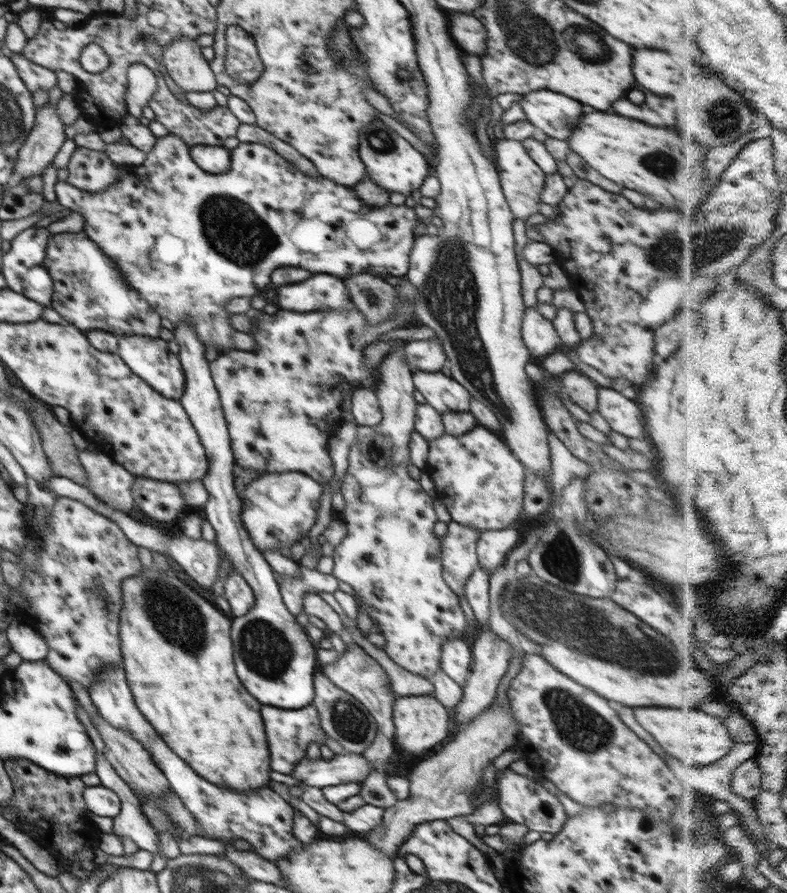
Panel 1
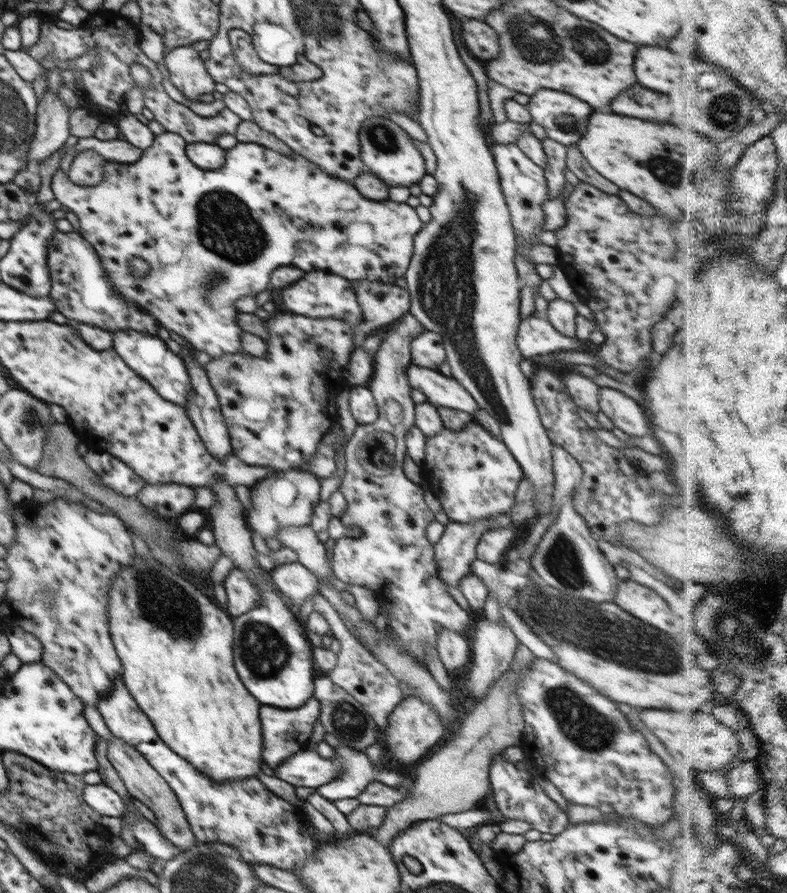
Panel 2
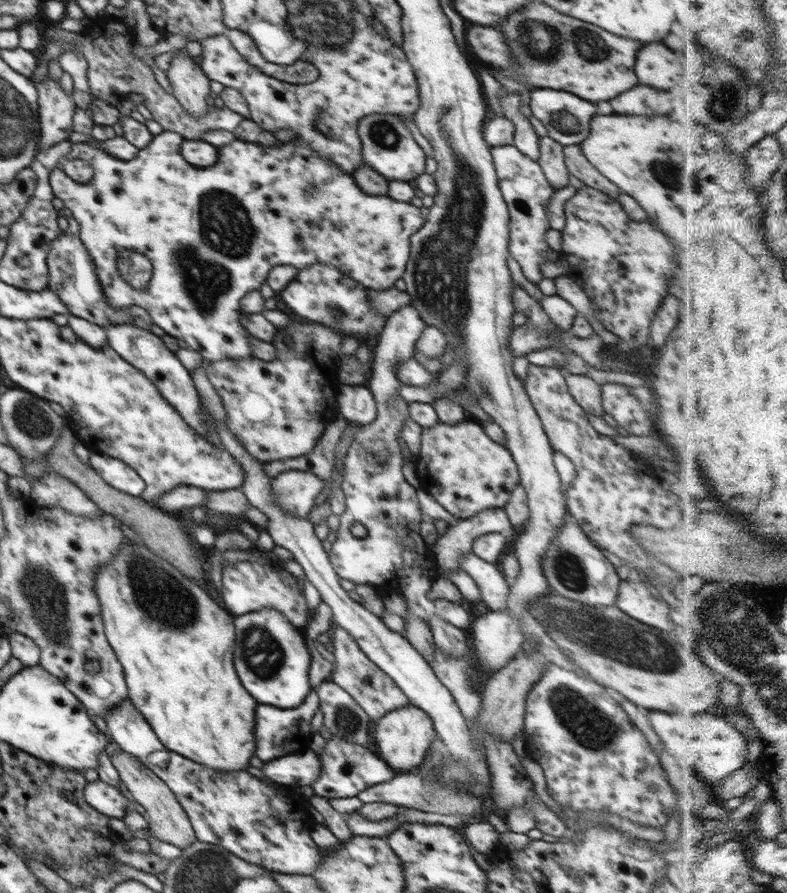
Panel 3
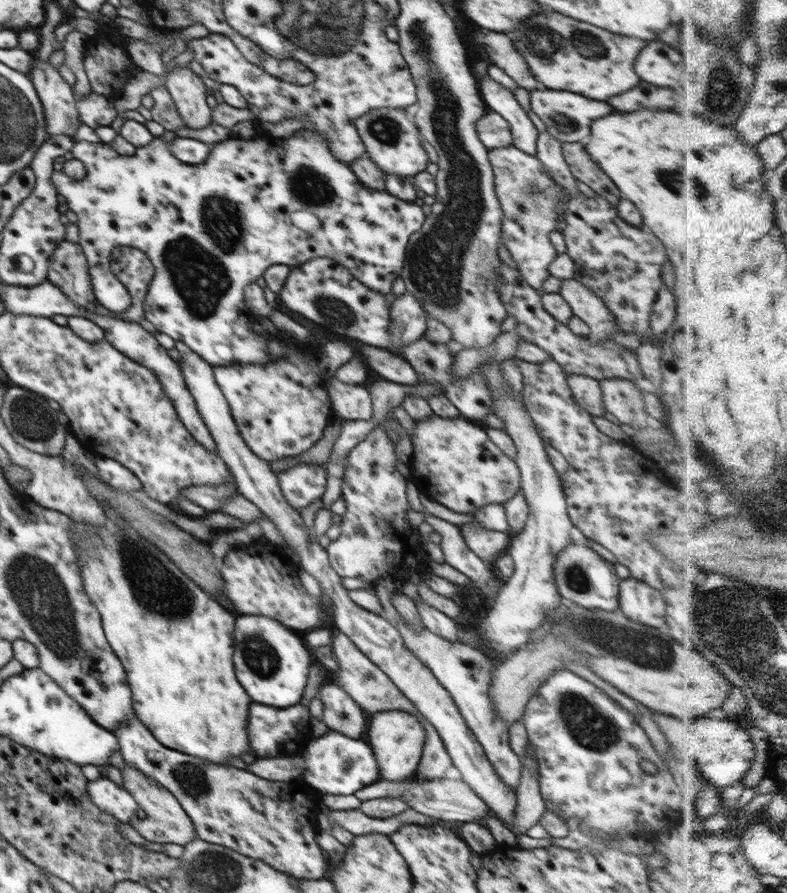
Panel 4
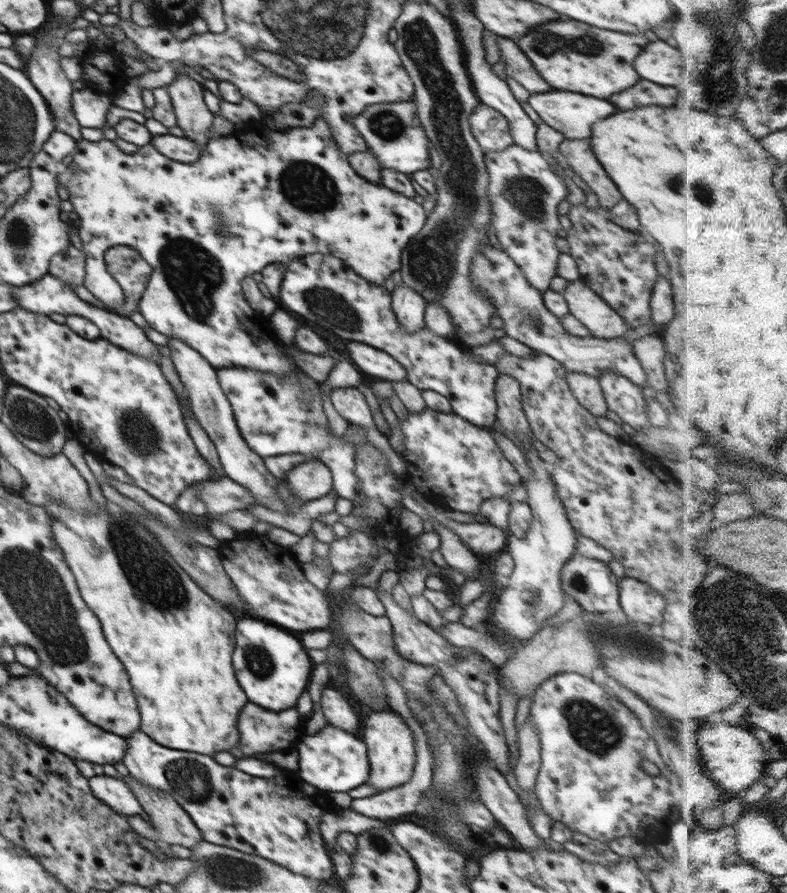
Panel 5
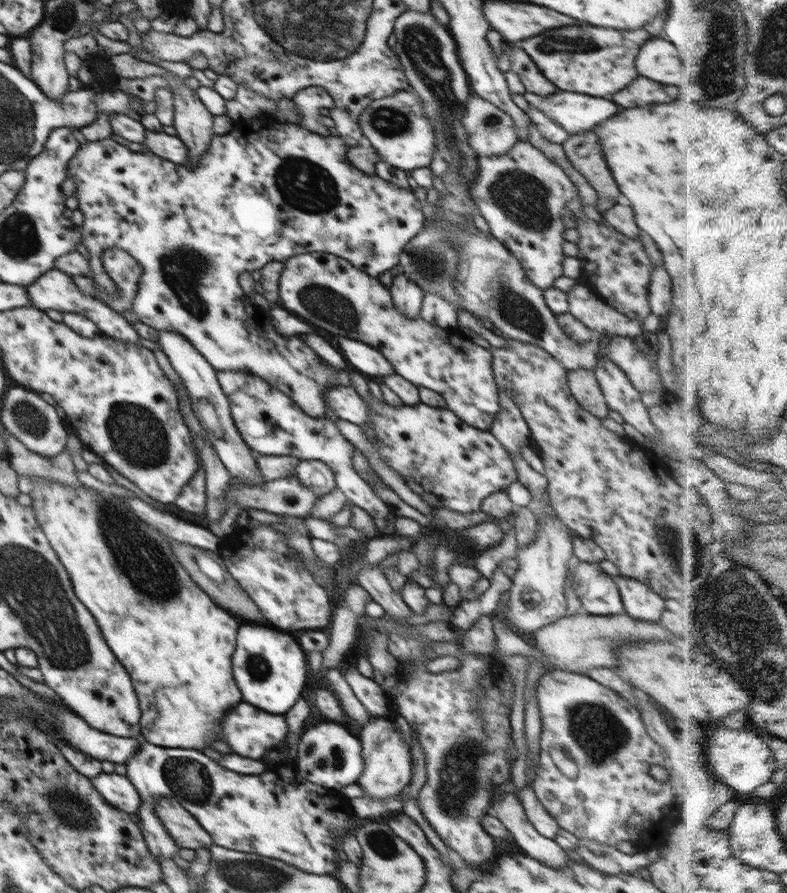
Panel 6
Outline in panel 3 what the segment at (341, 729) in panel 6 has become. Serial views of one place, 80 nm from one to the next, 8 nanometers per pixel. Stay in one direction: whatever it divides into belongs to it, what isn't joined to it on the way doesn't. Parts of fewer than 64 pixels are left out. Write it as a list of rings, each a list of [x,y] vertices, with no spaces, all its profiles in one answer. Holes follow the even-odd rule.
[[[334,736],[326,740],[323,751],[318,754],[320,764],[320,777],[310,785],[315,796],[324,799],[352,798],[357,797],[362,790],[383,782],[390,782],[397,775],[388,768],[386,762],[372,752],[371,748],[362,745],[348,743]]]

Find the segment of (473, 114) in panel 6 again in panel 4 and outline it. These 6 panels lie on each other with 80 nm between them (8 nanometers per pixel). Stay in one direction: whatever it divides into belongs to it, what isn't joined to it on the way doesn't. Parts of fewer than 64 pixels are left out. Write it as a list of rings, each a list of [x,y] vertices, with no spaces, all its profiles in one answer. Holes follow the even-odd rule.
[[[492,110],[478,119],[477,133],[488,150],[512,145],[513,138],[508,121]]]

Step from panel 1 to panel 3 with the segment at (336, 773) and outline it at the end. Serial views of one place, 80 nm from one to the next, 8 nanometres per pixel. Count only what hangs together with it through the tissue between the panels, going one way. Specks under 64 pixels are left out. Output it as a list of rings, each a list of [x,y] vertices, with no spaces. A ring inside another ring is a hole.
[[[309,748],[300,750],[296,756],[284,756],[266,762],[262,774],[279,785],[310,787],[320,777],[318,755]]]

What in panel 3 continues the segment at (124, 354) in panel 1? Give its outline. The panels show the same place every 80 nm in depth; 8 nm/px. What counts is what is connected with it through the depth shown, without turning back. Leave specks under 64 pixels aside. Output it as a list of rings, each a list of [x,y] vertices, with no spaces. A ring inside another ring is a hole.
[[[130,324],[108,325],[104,327],[110,345],[126,362],[141,370],[158,388],[160,395],[179,412],[179,415],[207,440],[205,424],[201,417],[201,402],[196,392],[191,372],[176,357],[160,337],[141,327]]]

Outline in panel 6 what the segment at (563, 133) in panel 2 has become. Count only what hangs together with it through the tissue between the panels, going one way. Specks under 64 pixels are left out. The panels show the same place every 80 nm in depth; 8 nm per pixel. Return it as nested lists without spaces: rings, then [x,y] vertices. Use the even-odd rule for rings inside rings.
[[[526,91],[523,96],[528,104],[539,108],[568,134],[582,134],[592,130],[592,126],[612,118],[618,112],[614,102],[586,94],[558,92],[552,96],[538,96]]]

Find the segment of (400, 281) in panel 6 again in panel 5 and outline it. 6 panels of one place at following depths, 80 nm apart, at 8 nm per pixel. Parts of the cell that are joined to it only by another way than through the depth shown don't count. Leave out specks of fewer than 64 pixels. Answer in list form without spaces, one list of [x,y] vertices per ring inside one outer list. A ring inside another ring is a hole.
[[[404,282],[395,288],[391,294],[391,306],[393,313],[402,327],[402,331],[408,334],[416,333],[425,326],[424,315],[426,301],[418,293],[414,293]]]

